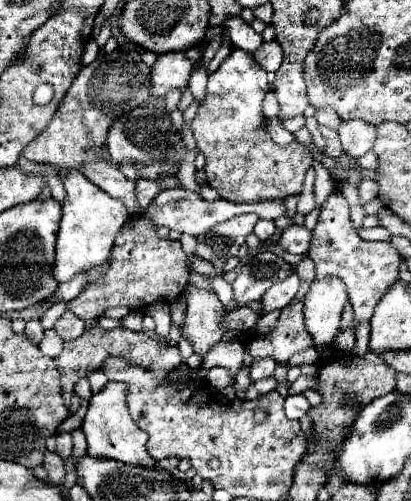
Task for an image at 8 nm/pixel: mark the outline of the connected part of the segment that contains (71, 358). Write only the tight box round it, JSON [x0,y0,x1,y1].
[54,326,182,404]

